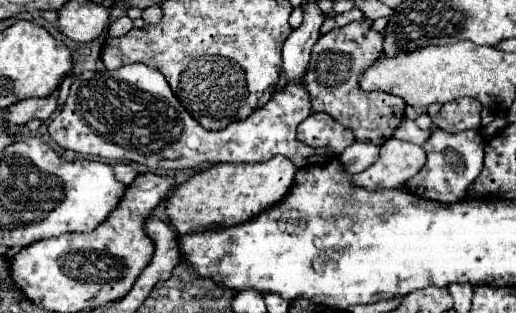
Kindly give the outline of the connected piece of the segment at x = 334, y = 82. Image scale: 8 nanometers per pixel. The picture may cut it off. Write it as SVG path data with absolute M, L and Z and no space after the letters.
M361 19L341 29L319 37L313 47L311 61L303 79L311 97L313 111L321 111L337 119L343 127L349 127L357 141L371 141L383 145L401 123L405 113L405 101L385 91L361 91L359 77L379 59L383 51L383 37L371 29L371 19Z

